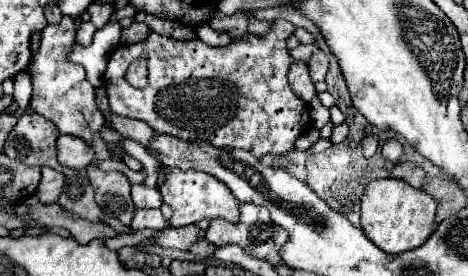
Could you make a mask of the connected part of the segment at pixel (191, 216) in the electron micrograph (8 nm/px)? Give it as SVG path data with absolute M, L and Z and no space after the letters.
M161 168L157 186L163 194L163 202L173 208L173 216L169 220L171 226L189 226L203 218L225 218L229 222L239 220L239 202L229 194L229 188L223 182L217 182L217 178L197 172L197 170L179 170L179 168Z

